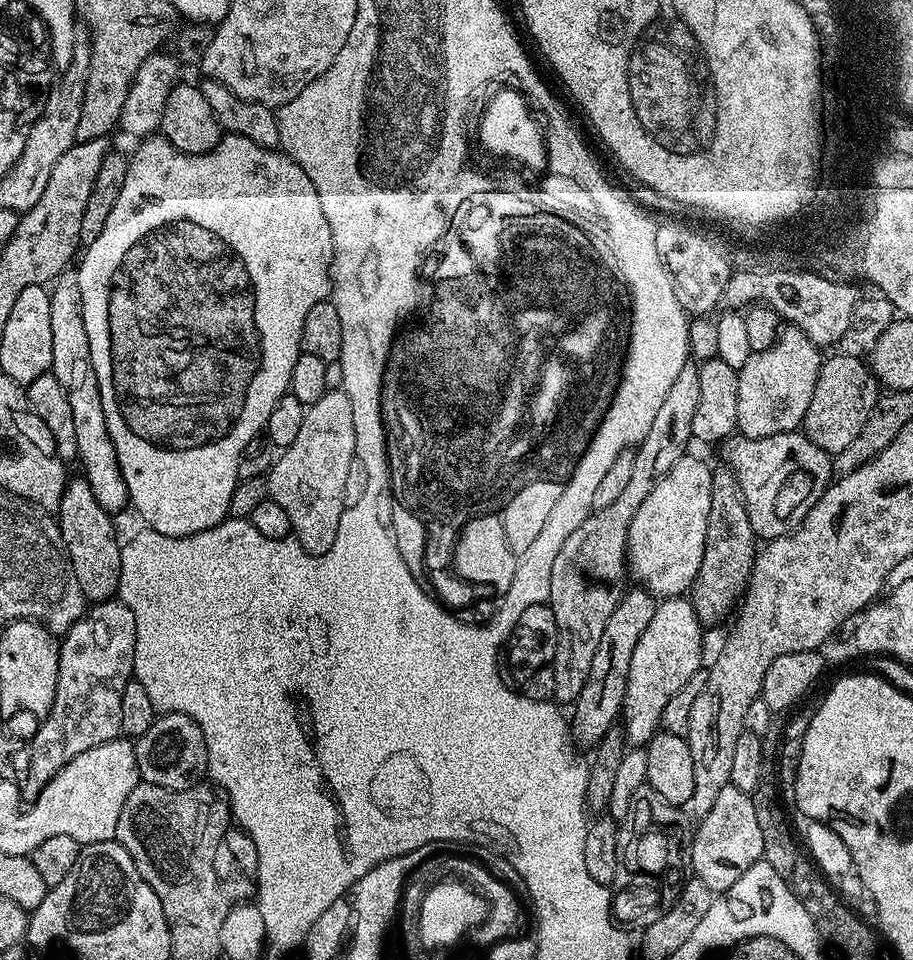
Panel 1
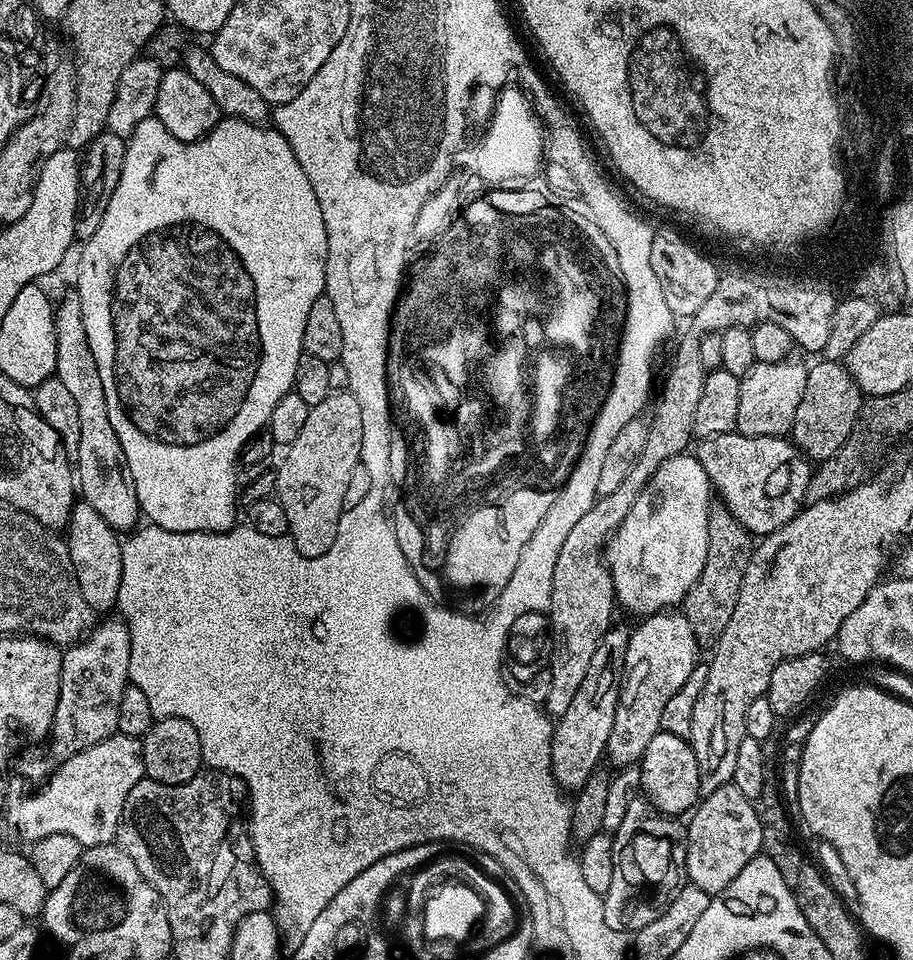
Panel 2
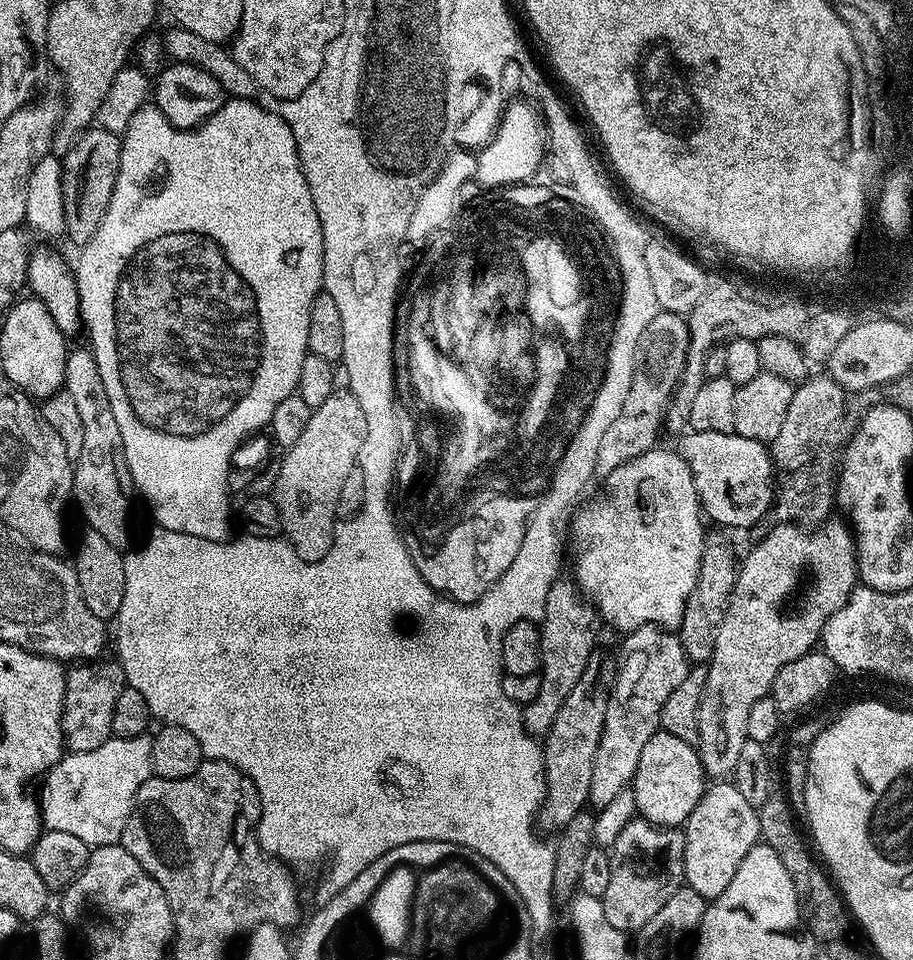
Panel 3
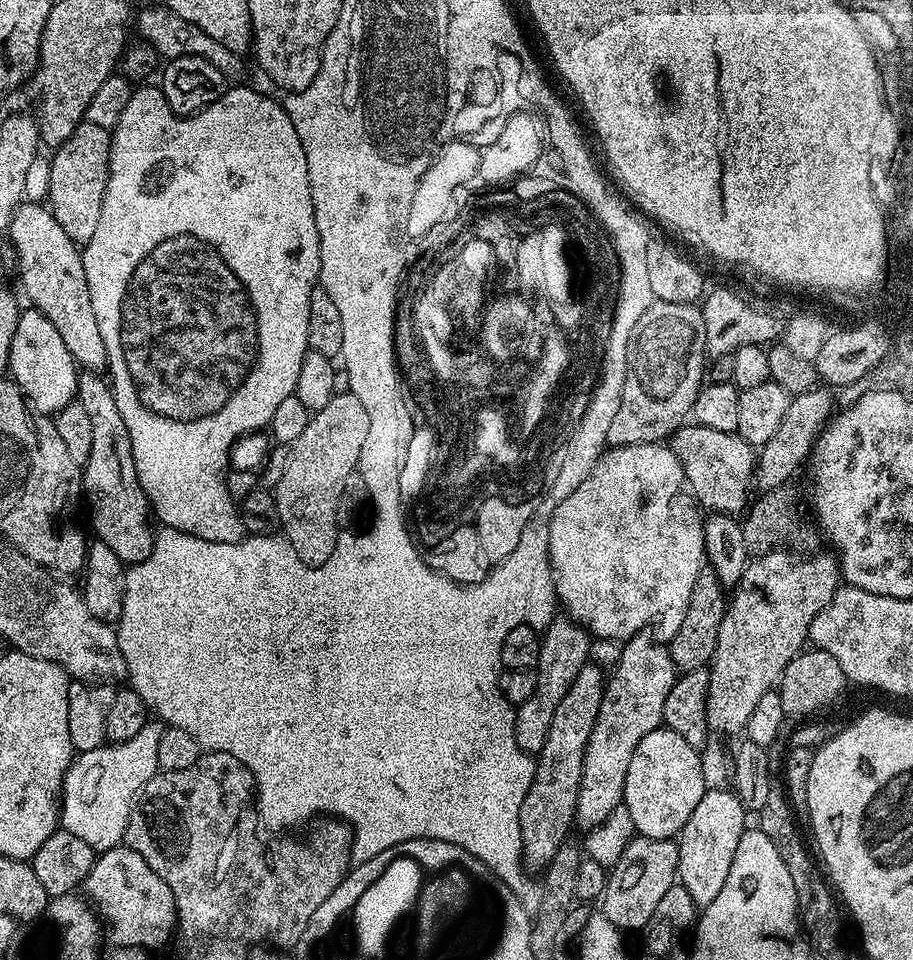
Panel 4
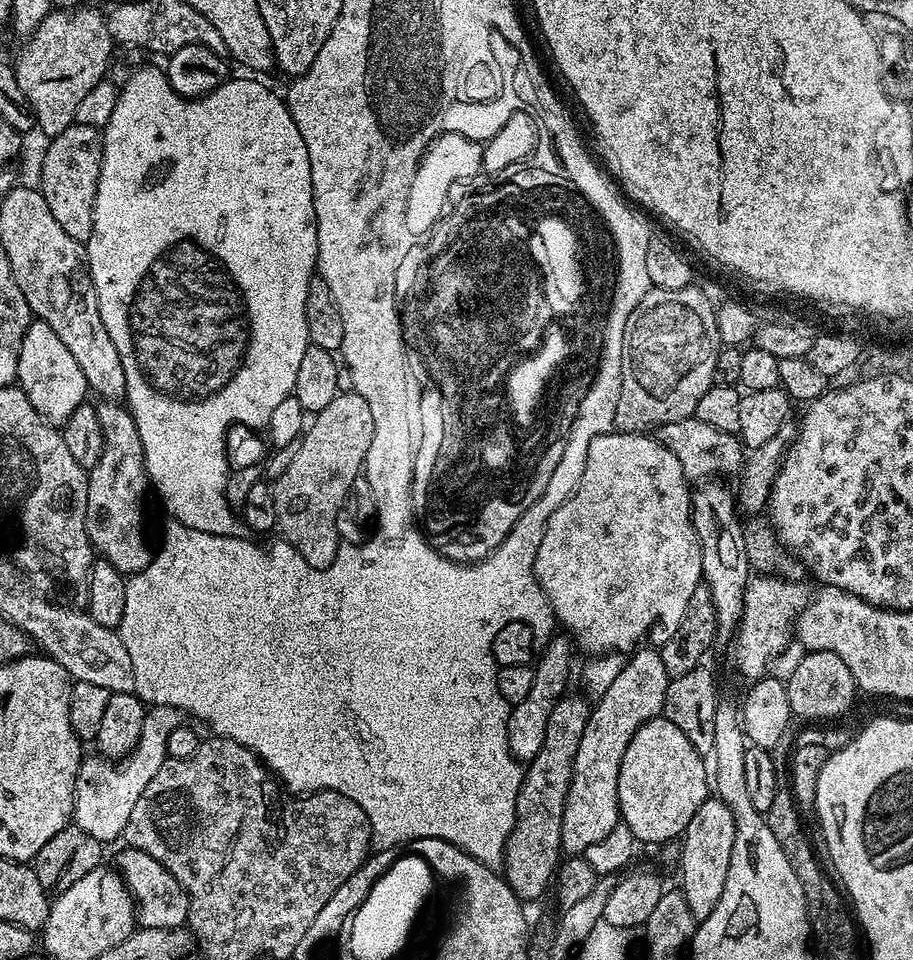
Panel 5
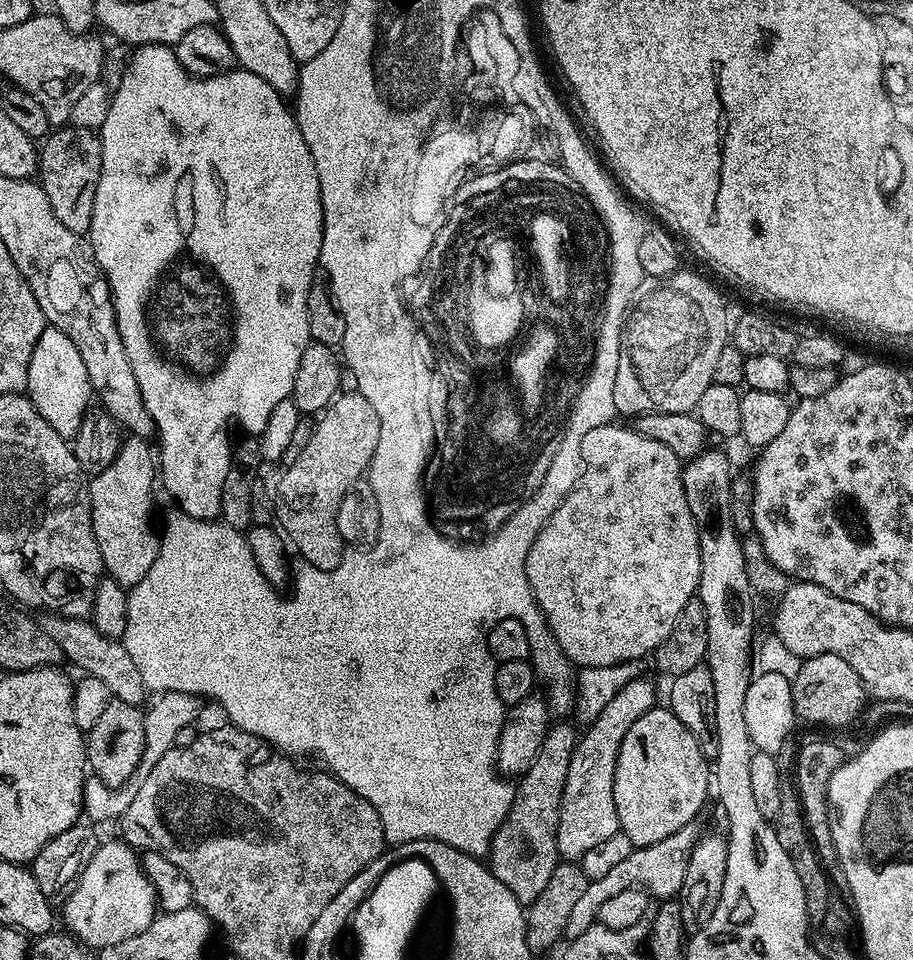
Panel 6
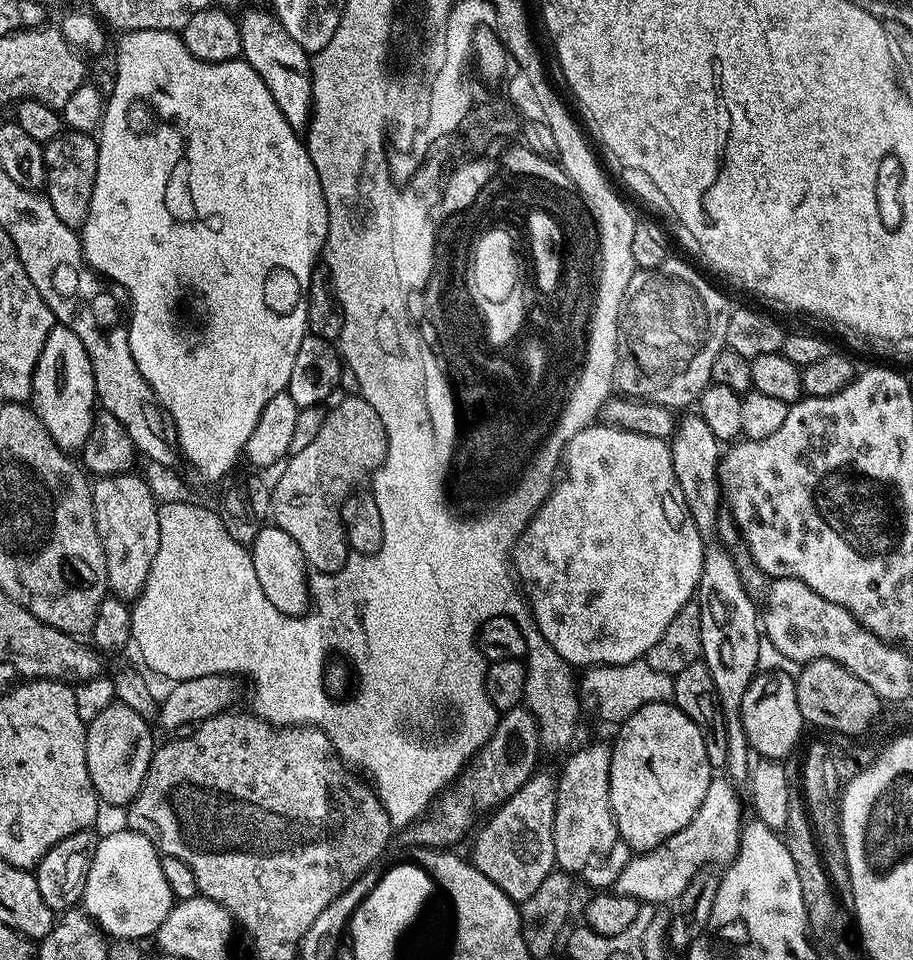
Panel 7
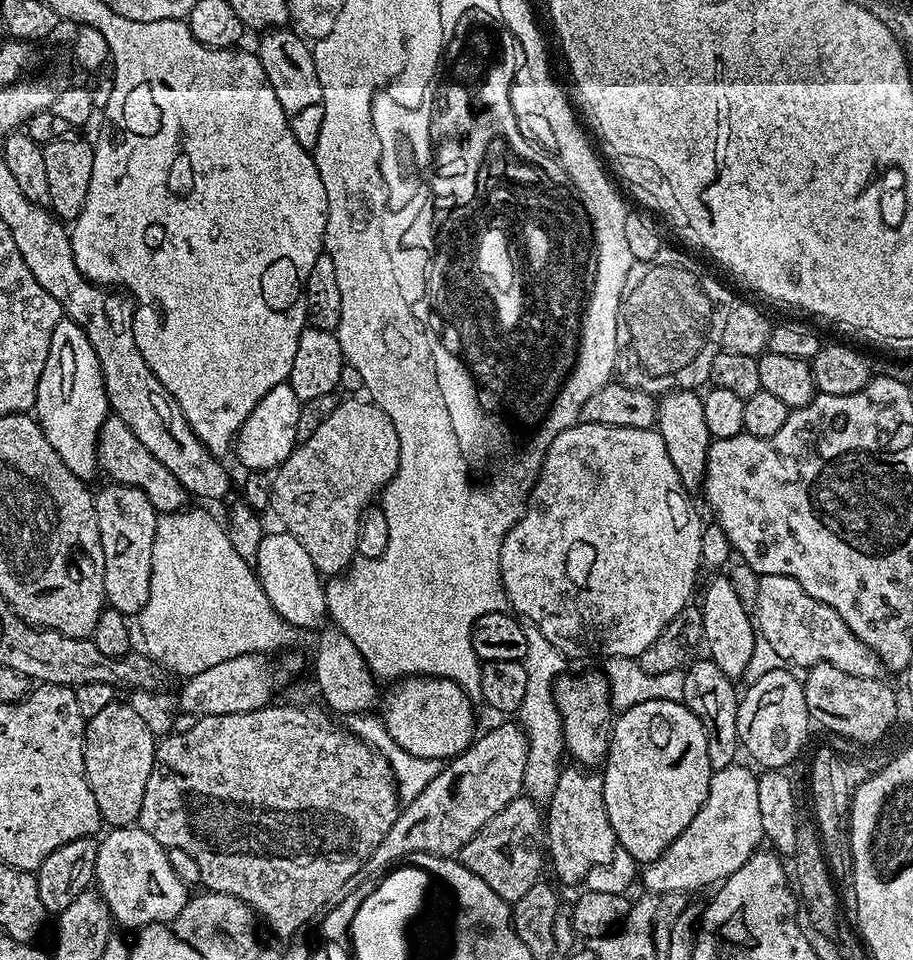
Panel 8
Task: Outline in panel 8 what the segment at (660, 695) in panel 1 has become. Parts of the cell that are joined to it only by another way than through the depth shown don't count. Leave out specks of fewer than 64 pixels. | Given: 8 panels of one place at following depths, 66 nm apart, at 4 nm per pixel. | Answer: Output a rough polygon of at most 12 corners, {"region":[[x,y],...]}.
{"region":[[563,769],[546,803],[546,856],[580,886],[618,845],[603,775]]}

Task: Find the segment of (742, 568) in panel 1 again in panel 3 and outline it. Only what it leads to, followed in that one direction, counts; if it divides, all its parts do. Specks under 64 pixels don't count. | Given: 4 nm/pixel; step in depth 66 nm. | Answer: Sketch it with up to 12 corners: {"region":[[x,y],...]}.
{"region":[[720,530],[704,537],[698,582],[678,629],[692,664],[714,654],[738,560]]}

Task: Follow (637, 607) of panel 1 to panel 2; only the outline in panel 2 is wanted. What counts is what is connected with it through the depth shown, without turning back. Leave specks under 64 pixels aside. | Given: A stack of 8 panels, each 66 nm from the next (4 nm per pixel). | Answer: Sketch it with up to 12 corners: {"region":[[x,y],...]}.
{"region":[[609,628],[550,758],[561,789],[581,788],[605,759],[629,635]]}

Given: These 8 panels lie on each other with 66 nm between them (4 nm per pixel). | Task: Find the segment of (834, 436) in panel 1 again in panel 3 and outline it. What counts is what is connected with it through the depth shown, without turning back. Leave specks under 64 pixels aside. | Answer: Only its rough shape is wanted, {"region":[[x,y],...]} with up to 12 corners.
{"region":[[831,376],[795,385],[778,438],[777,469],[813,463],[844,416]]}

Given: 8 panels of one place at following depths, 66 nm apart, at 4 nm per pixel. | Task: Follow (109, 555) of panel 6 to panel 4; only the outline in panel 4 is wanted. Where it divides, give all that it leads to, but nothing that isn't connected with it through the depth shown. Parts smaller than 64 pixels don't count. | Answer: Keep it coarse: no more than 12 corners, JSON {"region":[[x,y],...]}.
{"region":[[87,370],[76,400],[92,431],[82,466],[95,539],[125,566],[154,539],[130,430],[112,385]]}

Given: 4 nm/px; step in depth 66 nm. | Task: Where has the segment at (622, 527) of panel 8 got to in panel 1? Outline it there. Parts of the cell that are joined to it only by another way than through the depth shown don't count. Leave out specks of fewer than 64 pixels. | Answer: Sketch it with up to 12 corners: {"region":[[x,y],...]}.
{"region":[[686,454],[630,522],[645,592],[684,596],[702,566],[712,468]]}

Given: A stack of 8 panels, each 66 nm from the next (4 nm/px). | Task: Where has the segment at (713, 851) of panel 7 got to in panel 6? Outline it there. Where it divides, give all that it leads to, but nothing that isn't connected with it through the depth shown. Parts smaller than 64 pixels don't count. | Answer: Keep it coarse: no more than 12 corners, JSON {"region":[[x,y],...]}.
{"region":[[693,822],[589,880],[565,937],[597,923],[622,890],[675,897],[702,836]]}

